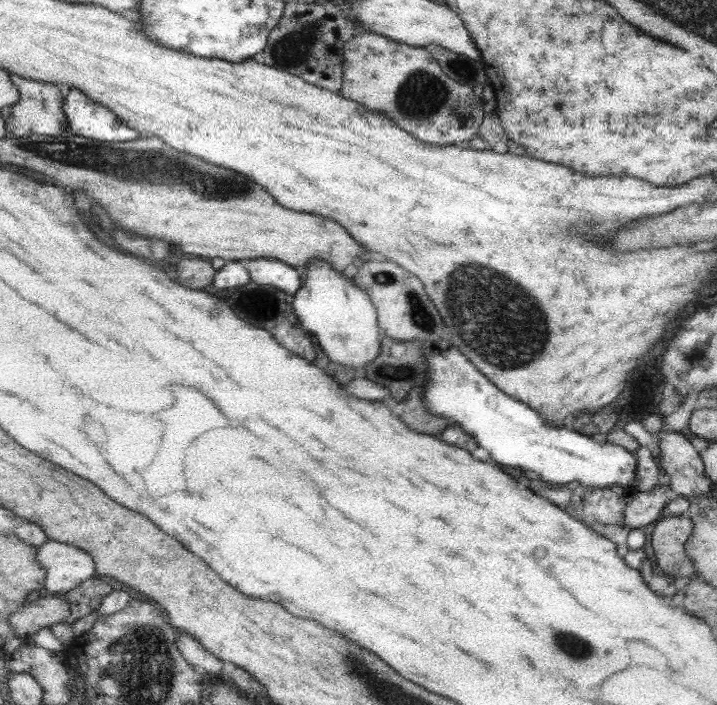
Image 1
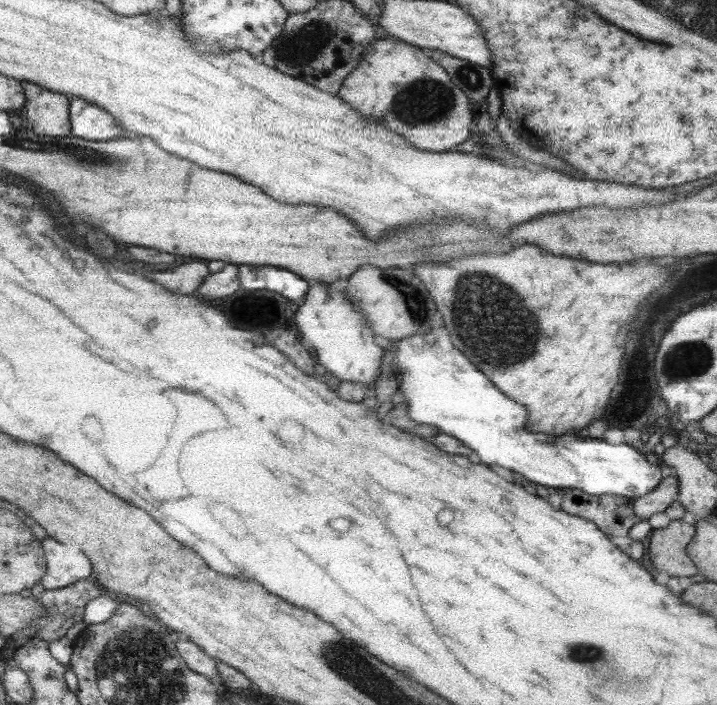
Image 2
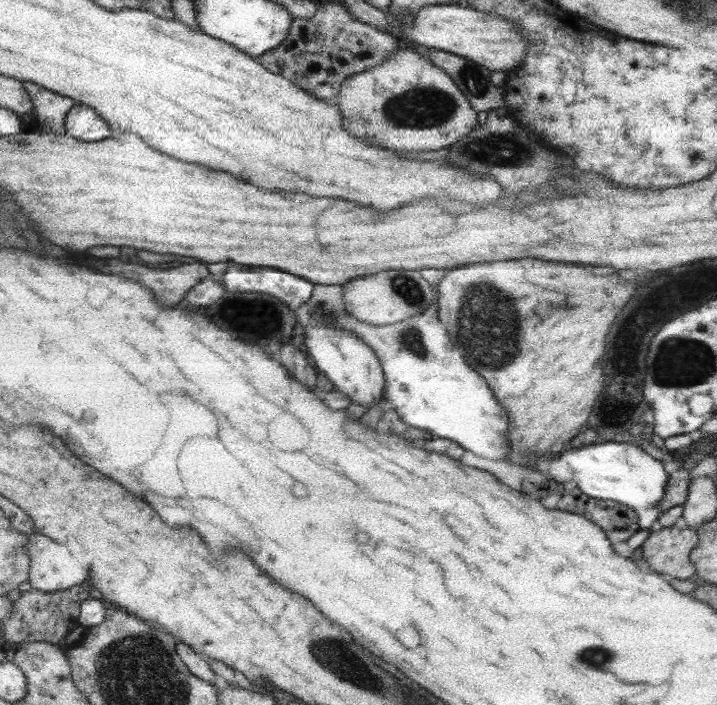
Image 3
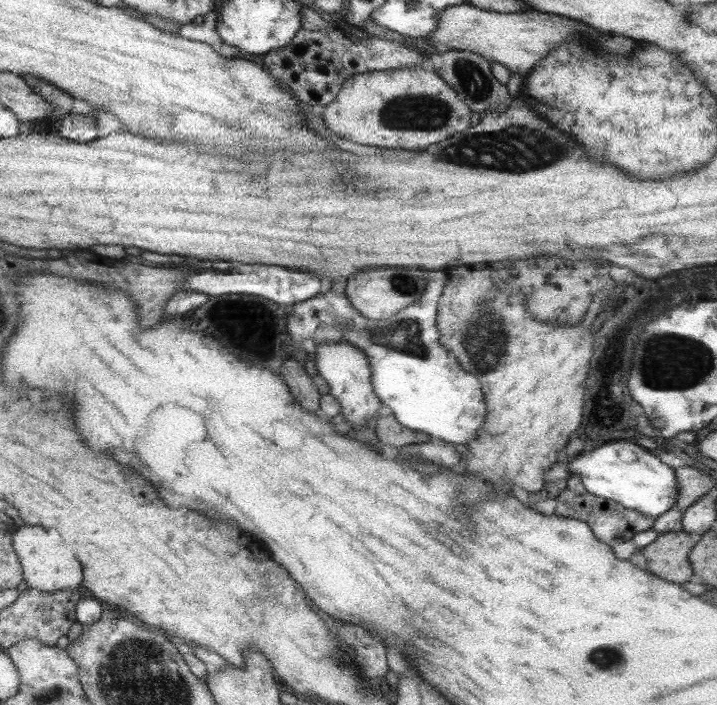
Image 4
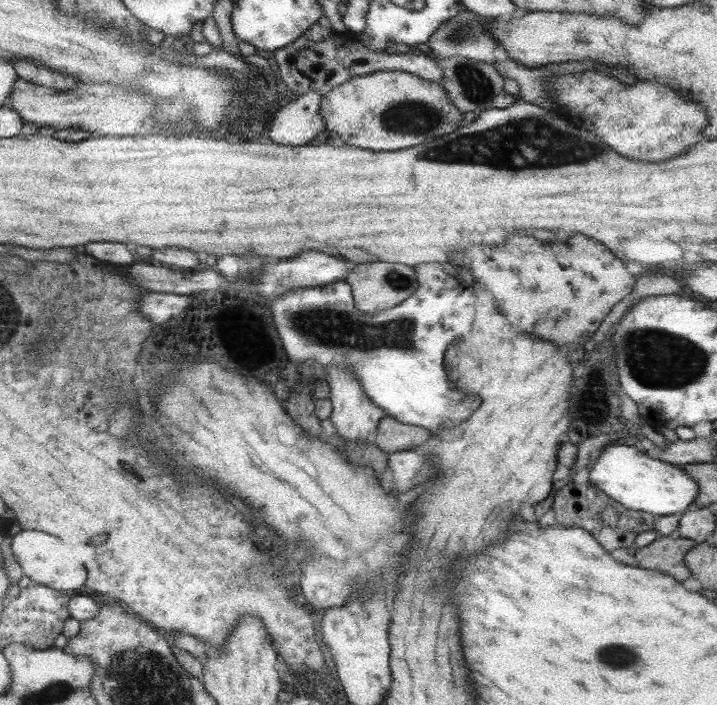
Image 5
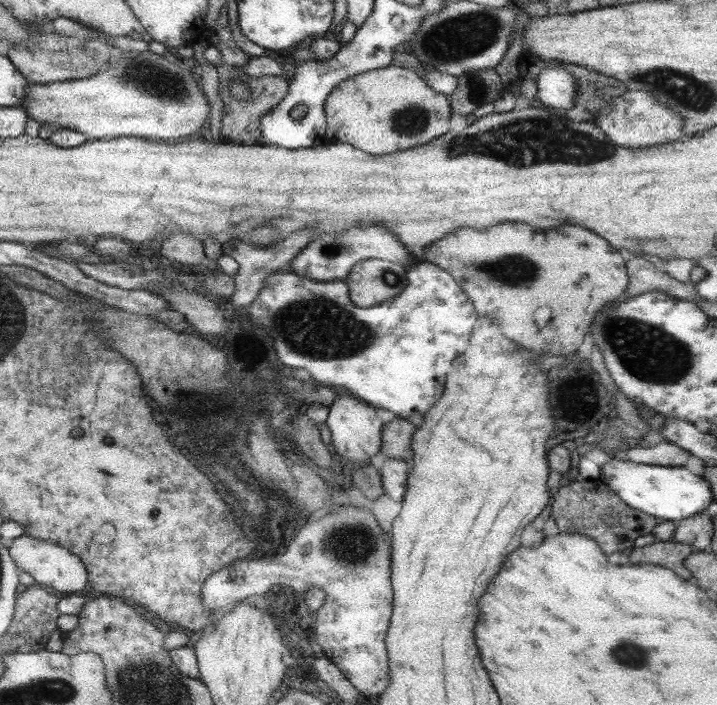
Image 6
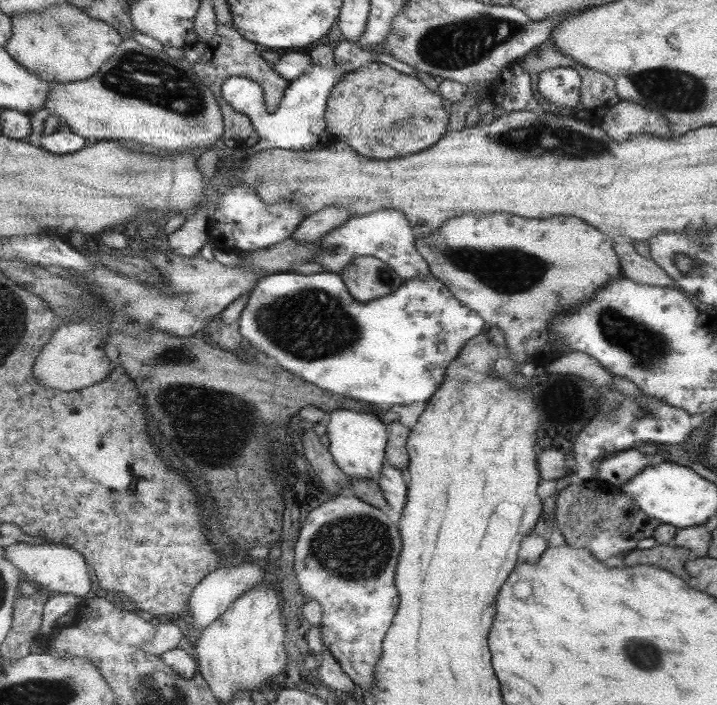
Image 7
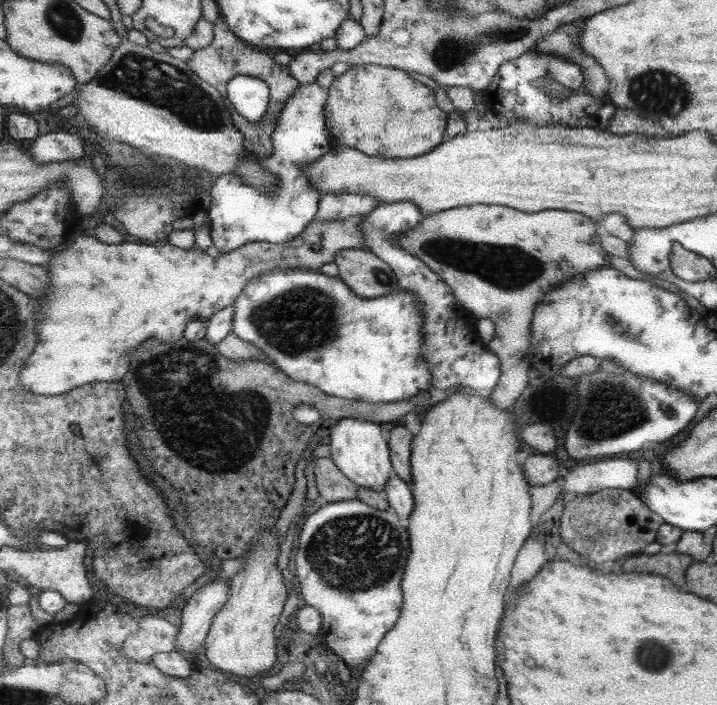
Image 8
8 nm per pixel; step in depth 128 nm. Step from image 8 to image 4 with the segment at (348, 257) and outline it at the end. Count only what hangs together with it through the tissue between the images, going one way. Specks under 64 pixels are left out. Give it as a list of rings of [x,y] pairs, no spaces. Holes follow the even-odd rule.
[[[377,266],[375,270],[365,268],[345,279],[344,295],[365,318],[374,320],[391,318],[421,298],[426,287],[426,280],[421,275],[422,271],[419,269],[399,266],[385,266],[385,268]]]

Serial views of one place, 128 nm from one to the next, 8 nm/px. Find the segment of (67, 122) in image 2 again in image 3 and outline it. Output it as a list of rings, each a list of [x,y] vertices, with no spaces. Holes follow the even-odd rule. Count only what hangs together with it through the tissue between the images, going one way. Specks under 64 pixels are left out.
[[[34,82],[24,83],[25,88],[32,95],[35,108],[33,114],[39,122],[41,132],[65,134],[67,132],[67,117],[76,101],[56,91],[47,90]]]

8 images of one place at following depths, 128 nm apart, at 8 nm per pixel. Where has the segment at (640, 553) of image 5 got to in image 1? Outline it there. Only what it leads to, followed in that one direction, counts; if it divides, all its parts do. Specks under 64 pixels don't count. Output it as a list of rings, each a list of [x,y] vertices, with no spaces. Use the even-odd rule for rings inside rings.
[[[684,516],[661,517],[652,530],[651,544],[656,562],[666,577],[694,575],[692,559],[684,550],[684,542],[692,534],[692,521]]]

